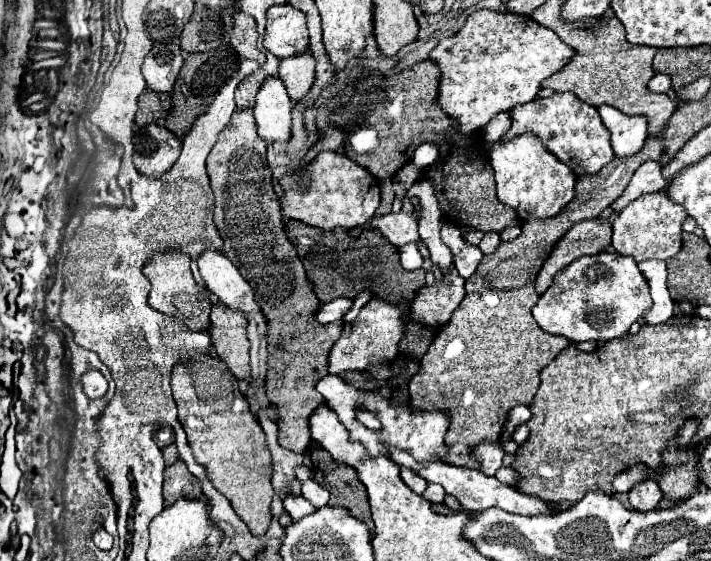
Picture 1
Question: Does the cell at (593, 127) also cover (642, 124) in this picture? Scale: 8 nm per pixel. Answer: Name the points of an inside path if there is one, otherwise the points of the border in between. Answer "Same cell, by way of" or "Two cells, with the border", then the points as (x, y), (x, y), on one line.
Two cells, with the border (597, 108), (601, 120), (603, 121), (603, 124), (609, 129), (611, 135), (611, 146), (614, 155)

